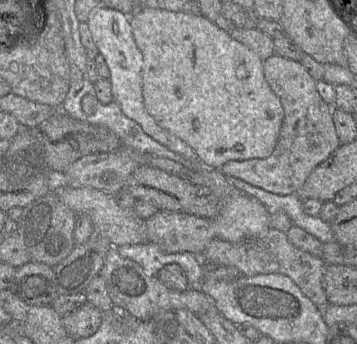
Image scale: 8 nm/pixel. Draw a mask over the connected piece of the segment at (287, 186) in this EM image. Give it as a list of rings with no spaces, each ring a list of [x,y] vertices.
[[[274,53],[263,61],[263,72],[284,110],[274,151],[265,159],[228,161],[220,171],[273,194],[289,195],[297,193],[314,168],[326,161],[341,143],[332,118],[332,106],[322,99],[316,81],[300,62]]]

